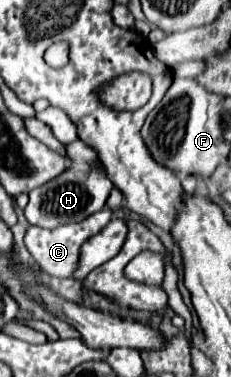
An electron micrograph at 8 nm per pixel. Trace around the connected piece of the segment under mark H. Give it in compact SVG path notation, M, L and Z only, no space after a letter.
M77 139L75 143L67 145L67 155L69 155L71 165L61 175L29 191L29 203L23 209L29 225L43 227L43 229L55 229L61 225L79 223L105 207L105 201L109 197L113 183L109 181L105 169L97 165L97 153L89 145L85 145L81 139Z

